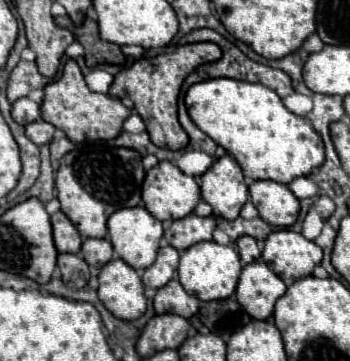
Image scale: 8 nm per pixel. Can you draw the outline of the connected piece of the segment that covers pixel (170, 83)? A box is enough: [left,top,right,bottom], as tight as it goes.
[108,42,222,150]

